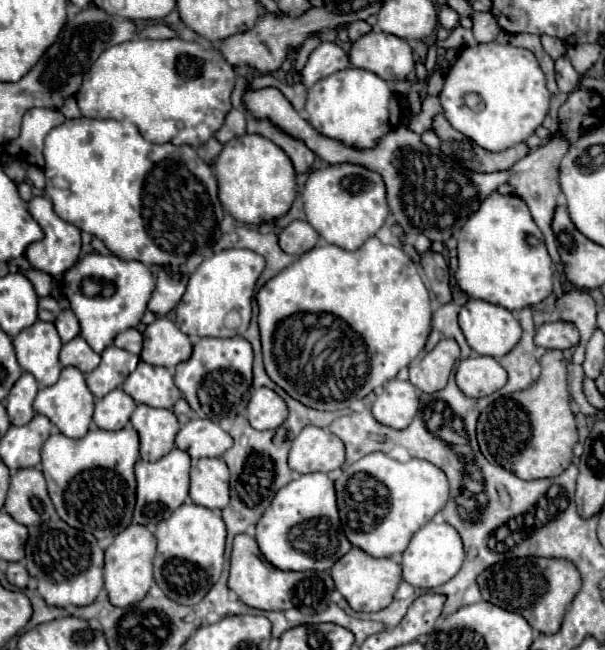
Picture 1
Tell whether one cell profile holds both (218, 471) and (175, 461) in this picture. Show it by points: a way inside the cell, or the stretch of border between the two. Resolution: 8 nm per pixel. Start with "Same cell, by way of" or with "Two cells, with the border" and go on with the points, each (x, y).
Two cells, with the border (189, 500), (189, 473), (193, 463)

